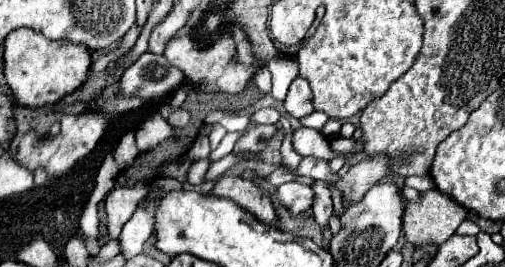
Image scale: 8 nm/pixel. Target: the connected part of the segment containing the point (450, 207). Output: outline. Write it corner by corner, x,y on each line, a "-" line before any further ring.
438,189
420,195
420,201
408,201
404,209
404,235
414,247
440,247
454,235
466,219
466,209

